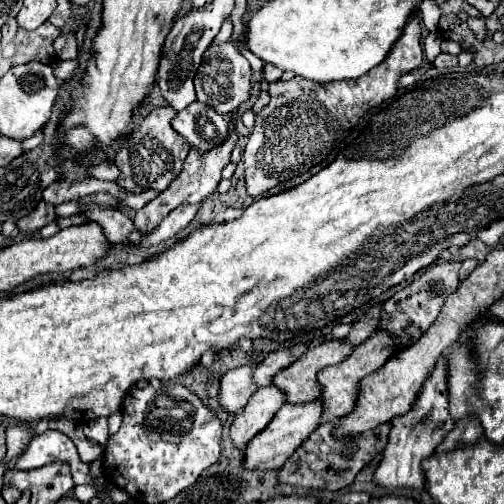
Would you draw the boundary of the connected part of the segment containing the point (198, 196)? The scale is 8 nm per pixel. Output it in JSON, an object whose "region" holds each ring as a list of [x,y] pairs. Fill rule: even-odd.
{"region":[[[233,110],[233,114],[231,114],[231,124],[229,124],[229,138],[221,144],[221,146],[217,146],[217,148],[213,148],[213,150],[209,150],[209,152],[199,152],[199,150],[191,150],[189,152],[189,156],[187,156],[187,160],[185,160],[185,164],[183,164],[183,170],[181,170],[181,174],[173,180],[173,184],[169,184],[169,188],[165,190],[165,192],[161,192],[155,200],[151,200],[149,204],[145,204],[139,212],[137,212],[137,216],[135,216],[135,228],[139,228],[139,232],[143,232],[143,234],[147,234],[147,232],[151,232],[171,210],[175,210],[177,206],[181,206],[181,204],[199,204],[203,198],[207,198],[209,194],[213,194],[213,190],[217,188],[217,184],[219,184],[219,180],[221,180],[221,170],[229,164],[229,156],[231,156],[231,150],[233,150],[233,146],[235,146],[235,142],[237,142],[237,134],[235,134],[235,114],[237,114],[237,110]]]}

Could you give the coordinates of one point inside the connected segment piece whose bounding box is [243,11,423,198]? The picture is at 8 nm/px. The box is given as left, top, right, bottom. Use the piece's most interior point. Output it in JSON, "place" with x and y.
{"place":[292,135]}

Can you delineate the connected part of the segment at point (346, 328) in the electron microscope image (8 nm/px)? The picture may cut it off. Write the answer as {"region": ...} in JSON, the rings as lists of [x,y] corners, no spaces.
{"region":[[[349,323],[345,325],[344,324],[336,325],[336,327],[334,327],[333,330],[329,334],[327,334],[321,339],[321,343],[327,340],[342,340],[346,338],[346,336],[351,330],[352,324],[353,323]]]}

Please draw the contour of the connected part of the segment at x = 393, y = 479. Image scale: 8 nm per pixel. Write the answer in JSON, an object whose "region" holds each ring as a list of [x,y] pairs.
{"region":[[[439,360],[437,368],[433,370],[431,378],[425,382],[421,396],[417,398],[417,402],[413,404],[411,412],[393,418],[393,428],[389,434],[389,442],[383,454],[383,460],[375,472],[375,482],[387,488],[419,488],[423,490],[425,484],[425,474],[423,474],[423,466],[421,462],[433,454],[435,446],[443,442],[443,438],[453,430],[455,420],[451,418],[449,412],[449,386],[447,386],[447,378],[449,374],[445,372],[447,364],[443,360]]]}

